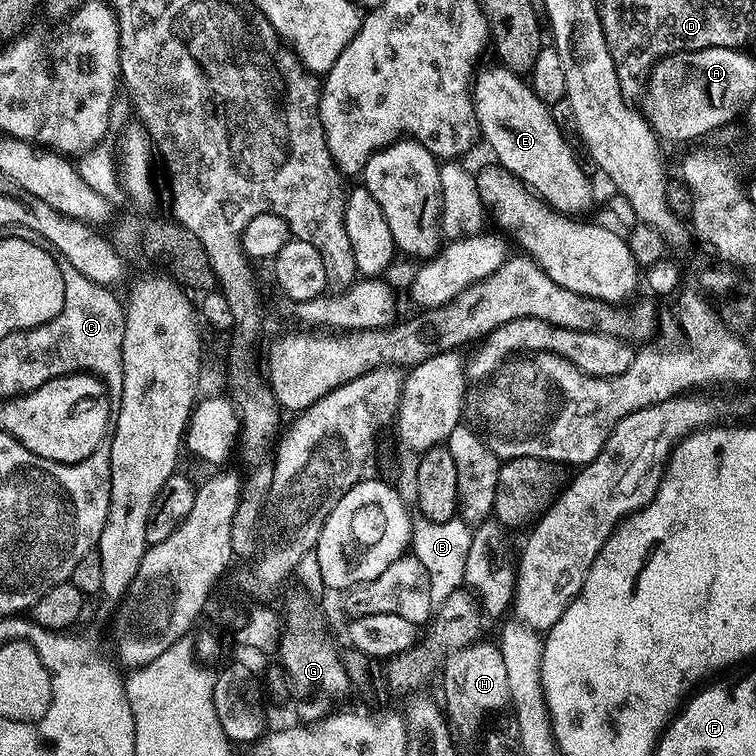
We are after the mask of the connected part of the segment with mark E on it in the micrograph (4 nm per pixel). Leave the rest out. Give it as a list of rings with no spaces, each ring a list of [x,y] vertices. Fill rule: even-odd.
[[[481,67],[472,81],[472,105],[479,135],[492,147],[495,163],[514,175],[555,212],[576,214],[592,204],[592,184],[576,161],[565,133],[556,125],[549,105],[543,104],[521,73],[506,67]]]

